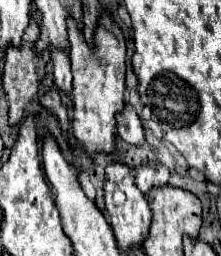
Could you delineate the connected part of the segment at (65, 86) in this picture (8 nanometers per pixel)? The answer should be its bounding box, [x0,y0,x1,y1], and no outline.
[51,50,71,94]

